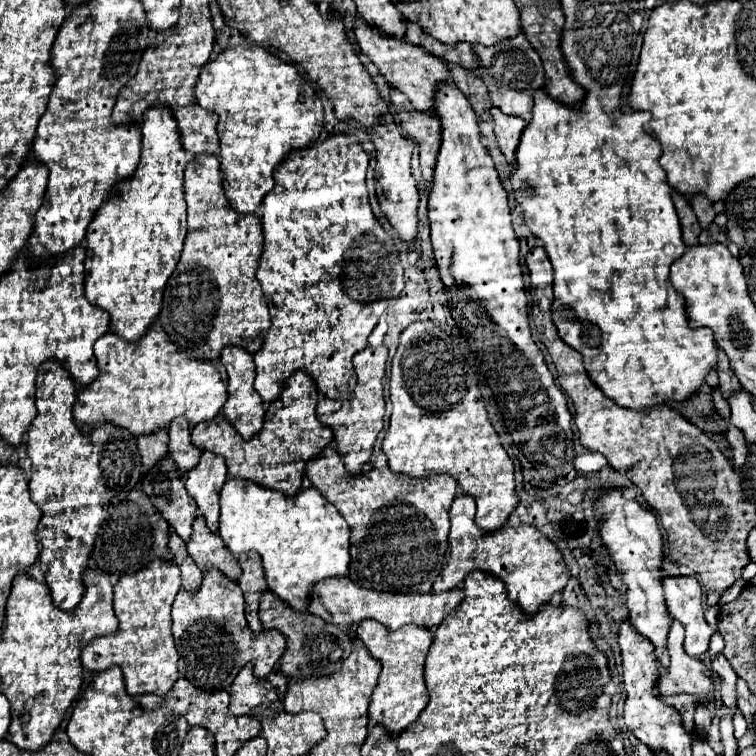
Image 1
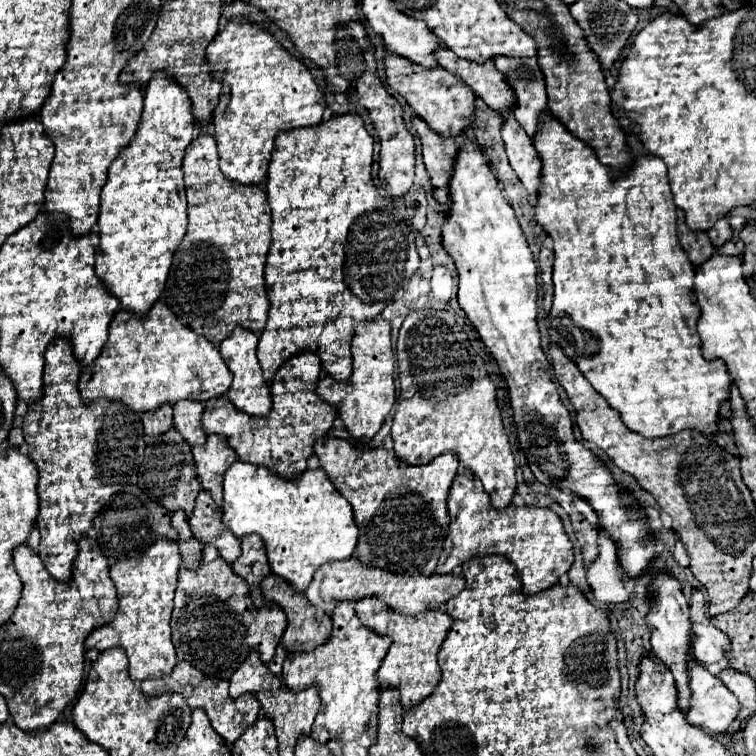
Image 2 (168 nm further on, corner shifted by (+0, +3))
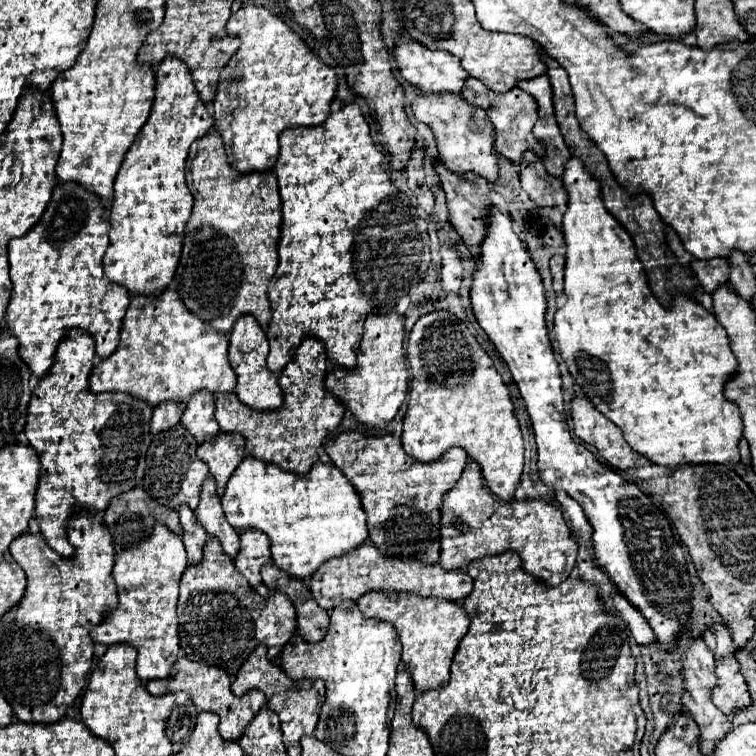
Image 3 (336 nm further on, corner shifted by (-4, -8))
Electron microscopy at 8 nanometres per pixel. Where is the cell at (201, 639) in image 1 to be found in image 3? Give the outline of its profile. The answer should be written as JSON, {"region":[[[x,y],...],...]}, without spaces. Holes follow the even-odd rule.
{"region":[[[213,537],[205,543],[201,563],[189,565],[181,577],[177,617],[181,637],[179,655],[217,665],[231,677],[239,671],[257,643],[265,643],[269,649],[267,657],[275,659],[297,627],[291,599],[281,591],[271,591],[265,599],[261,599],[249,587],[249,581],[239,575],[233,559],[221,551],[221,543]]]}

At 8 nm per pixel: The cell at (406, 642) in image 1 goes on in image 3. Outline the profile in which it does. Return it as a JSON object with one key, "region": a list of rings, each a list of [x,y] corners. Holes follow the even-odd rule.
{"region":[[[367,591],[357,605],[365,617],[387,621],[397,629],[403,643],[403,667],[413,677],[417,693],[443,689],[449,683],[449,665],[469,627],[469,615],[461,603],[421,599],[419,595],[385,595],[385,591]]]}

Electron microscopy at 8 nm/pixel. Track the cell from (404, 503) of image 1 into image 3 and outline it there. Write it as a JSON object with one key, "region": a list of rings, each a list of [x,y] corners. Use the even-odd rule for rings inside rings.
{"region":[[[345,431],[327,443],[327,453],[359,491],[367,513],[369,541],[373,545],[397,559],[419,559],[423,563],[439,561],[439,509],[445,491],[457,483],[467,463],[467,455],[461,447],[445,451],[437,463],[417,463],[417,459],[403,451],[401,439],[391,433]]]}

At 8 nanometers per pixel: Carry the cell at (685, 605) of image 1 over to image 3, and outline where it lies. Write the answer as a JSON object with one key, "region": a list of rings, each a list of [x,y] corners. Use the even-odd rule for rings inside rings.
{"region":[[[713,625],[713,633],[717,637],[715,675],[719,679],[719,685],[713,689],[713,703],[719,707],[719,711],[729,715],[737,709],[749,707],[751,697],[747,691],[747,683],[739,673],[739,663],[735,659],[737,645],[731,639],[731,631],[725,625]]]}

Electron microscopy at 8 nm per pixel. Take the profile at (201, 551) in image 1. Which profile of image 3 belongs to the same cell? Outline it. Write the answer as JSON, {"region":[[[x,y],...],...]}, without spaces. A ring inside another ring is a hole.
{"region":[[[211,475],[205,479],[205,485],[201,489],[201,503],[197,507],[197,517],[199,517],[199,523],[207,529],[207,533],[221,541],[223,551],[231,559],[235,559],[235,555],[239,551],[239,533],[227,523],[227,519],[223,515],[221,499],[217,495]]]}

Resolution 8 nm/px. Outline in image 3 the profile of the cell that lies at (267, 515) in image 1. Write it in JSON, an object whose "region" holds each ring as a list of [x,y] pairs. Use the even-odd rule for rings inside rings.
{"region":[[[245,457],[239,463],[239,467],[233,471],[231,479],[227,481],[227,489],[221,497],[221,503],[225,517],[233,529],[241,531],[247,527],[255,527],[265,531],[271,541],[273,563],[297,579],[311,577],[321,563],[325,563],[331,557],[339,557],[345,555],[347,551],[353,551],[369,535],[365,511],[357,489],[333,463],[317,461],[307,475],[295,475],[289,471],[281,471],[279,465]]]}

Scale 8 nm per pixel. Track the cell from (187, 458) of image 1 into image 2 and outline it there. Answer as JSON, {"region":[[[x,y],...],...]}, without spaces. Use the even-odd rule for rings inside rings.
{"region":[[[179,400],[173,404],[173,422],[175,430],[185,438],[189,446],[205,444],[205,432],[201,430],[201,414],[203,404],[197,404],[193,400]]]}

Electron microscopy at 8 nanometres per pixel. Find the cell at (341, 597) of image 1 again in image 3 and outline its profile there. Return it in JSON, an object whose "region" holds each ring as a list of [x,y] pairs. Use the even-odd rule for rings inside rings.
{"region":[[[363,543],[361,547],[357,547],[357,551],[349,551],[349,555],[343,555],[341,559],[329,559],[329,563],[323,563],[317,569],[317,575],[309,579],[309,589],[313,593],[313,599],[323,609],[331,611],[345,599],[357,601],[365,591],[379,591],[379,589],[395,593],[415,593],[421,597],[463,601],[473,589],[473,579],[465,571],[443,569],[439,563],[429,565],[393,559],[389,555],[381,555],[381,551],[377,551],[377,547],[373,547],[371,543]]]}

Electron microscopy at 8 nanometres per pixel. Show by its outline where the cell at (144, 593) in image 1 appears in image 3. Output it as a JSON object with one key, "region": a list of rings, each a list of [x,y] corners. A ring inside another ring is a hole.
{"region":[[[155,523],[151,535],[147,539],[141,539],[133,547],[127,547],[115,557],[115,567],[113,567],[113,579],[117,583],[117,609],[107,611],[103,621],[93,627],[91,639],[99,641],[103,645],[117,645],[117,643],[129,643],[137,649],[137,675],[143,681],[149,679],[167,679],[173,663],[177,661],[179,653],[179,620],[175,609],[178,605],[179,579],[187,567],[187,555],[185,547],[179,535],[173,535],[163,523]]]}

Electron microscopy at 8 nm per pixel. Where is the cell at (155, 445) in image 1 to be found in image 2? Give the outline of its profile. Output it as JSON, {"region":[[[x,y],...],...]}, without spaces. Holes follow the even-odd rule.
{"region":[[[163,404],[157,412],[153,414],[143,414],[141,416],[141,422],[143,422],[143,428],[145,428],[145,434],[149,438],[153,436],[163,436],[171,426],[173,426],[173,420],[171,420],[171,404]]]}

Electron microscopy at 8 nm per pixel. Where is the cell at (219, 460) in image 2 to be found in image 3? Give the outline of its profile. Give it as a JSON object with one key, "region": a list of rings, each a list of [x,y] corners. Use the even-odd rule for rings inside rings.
{"region":[[[217,433],[213,439],[205,439],[205,443],[199,445],[197,455],[209,465],[217,481],[217,493],[223,495],[229,477],[245,459],[245,437],[239,433]]]}

